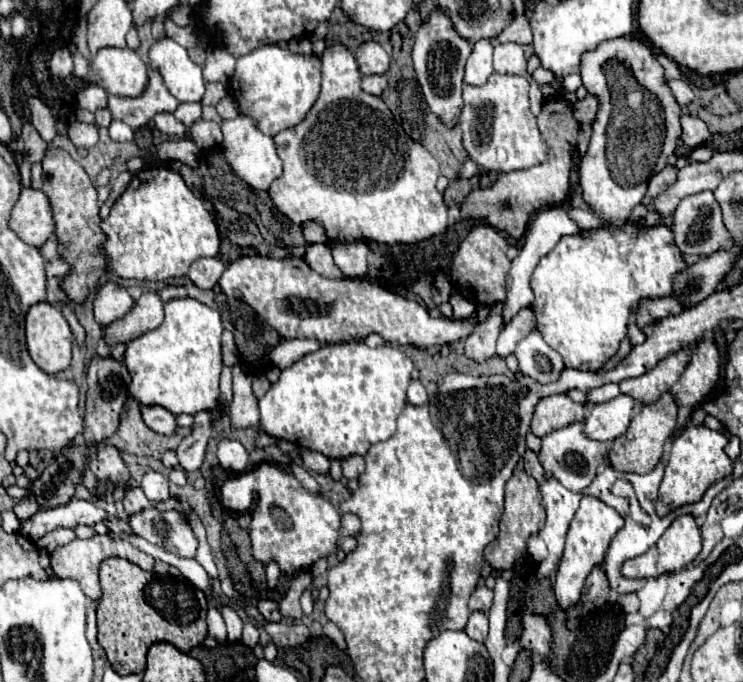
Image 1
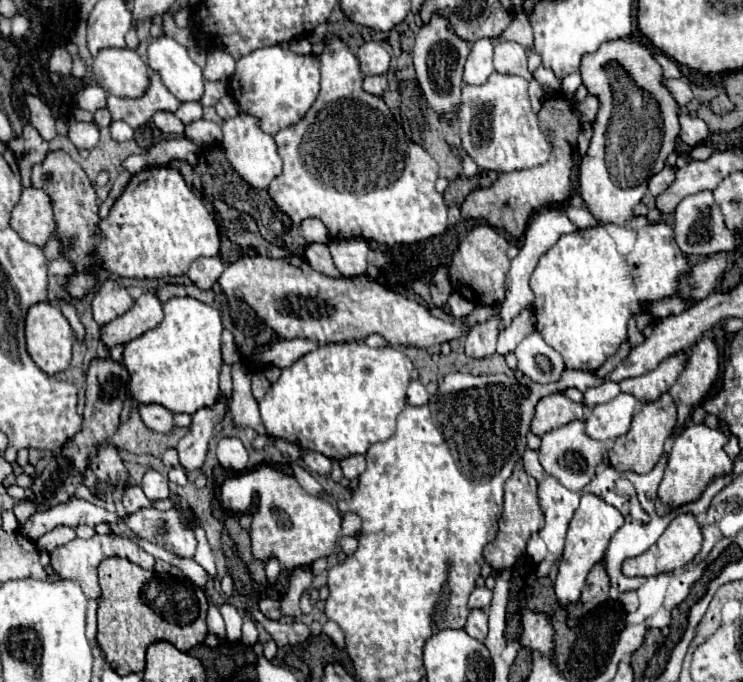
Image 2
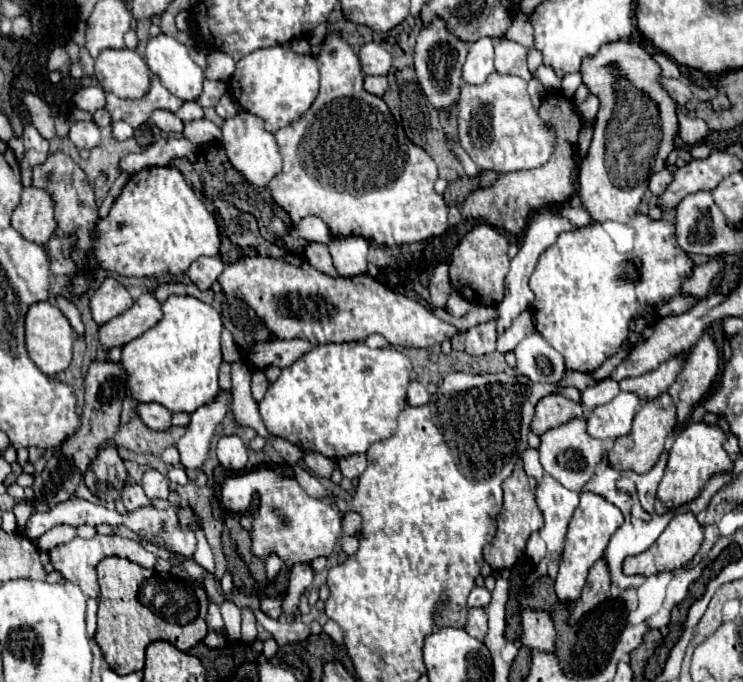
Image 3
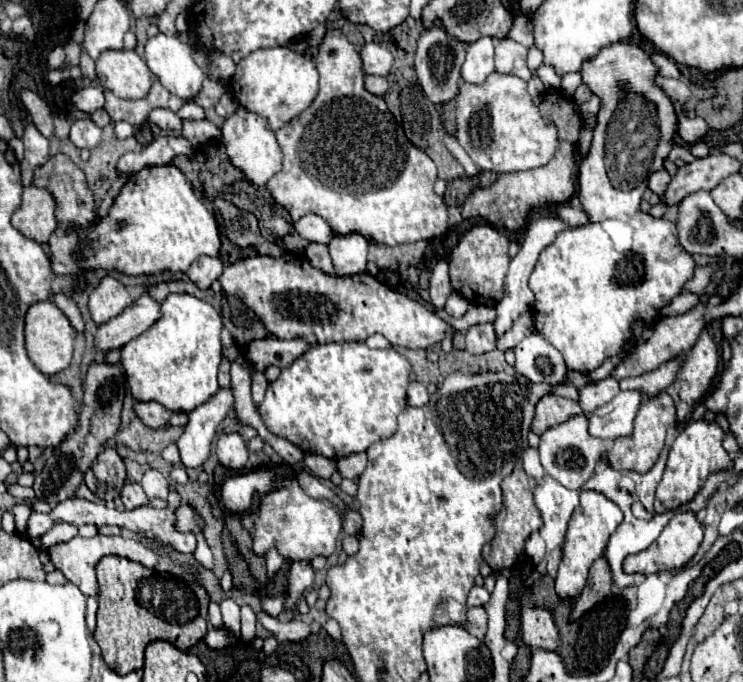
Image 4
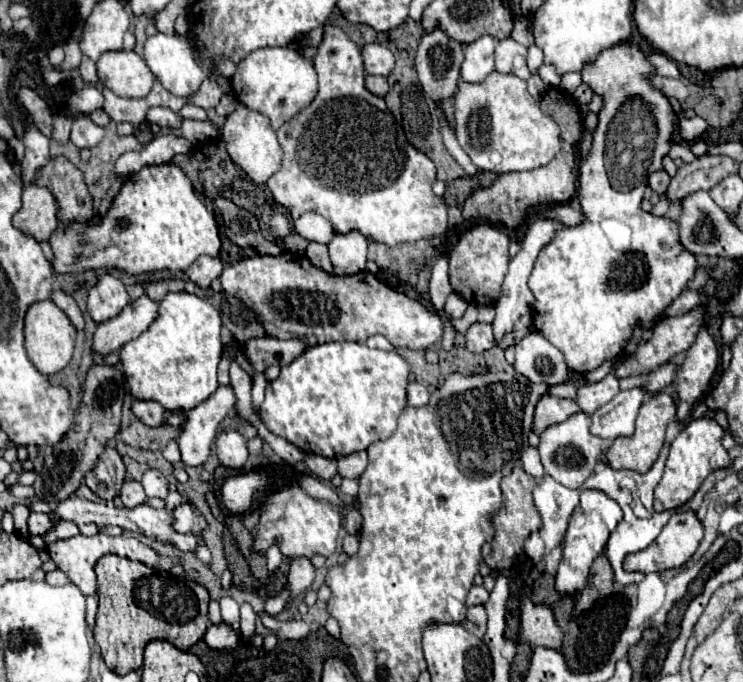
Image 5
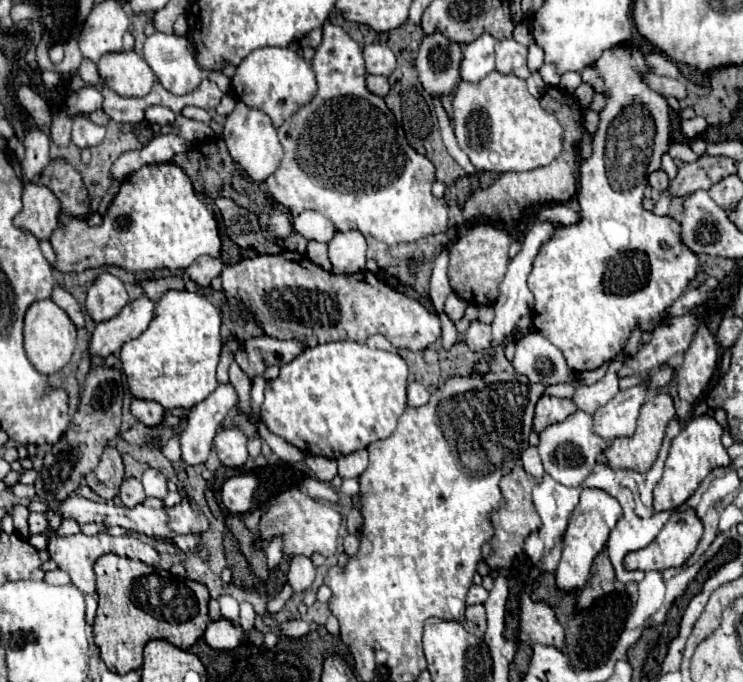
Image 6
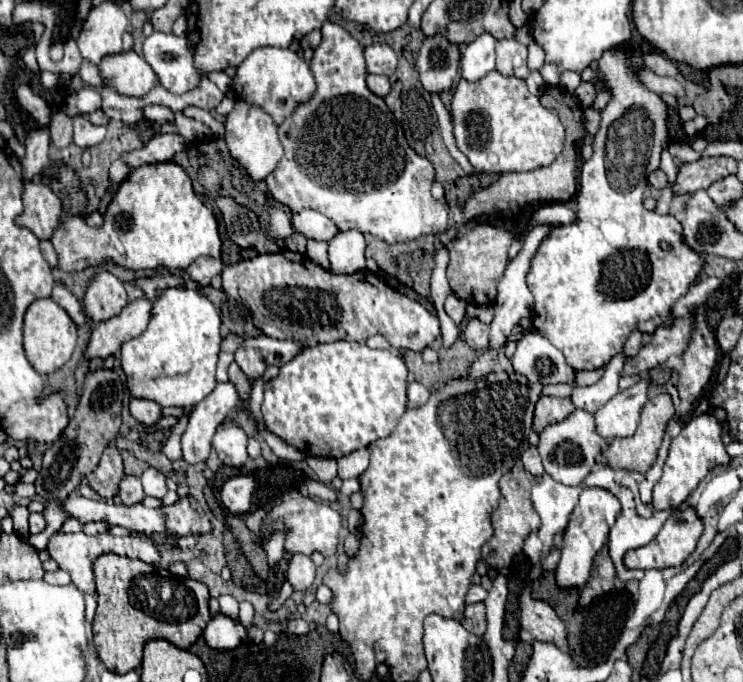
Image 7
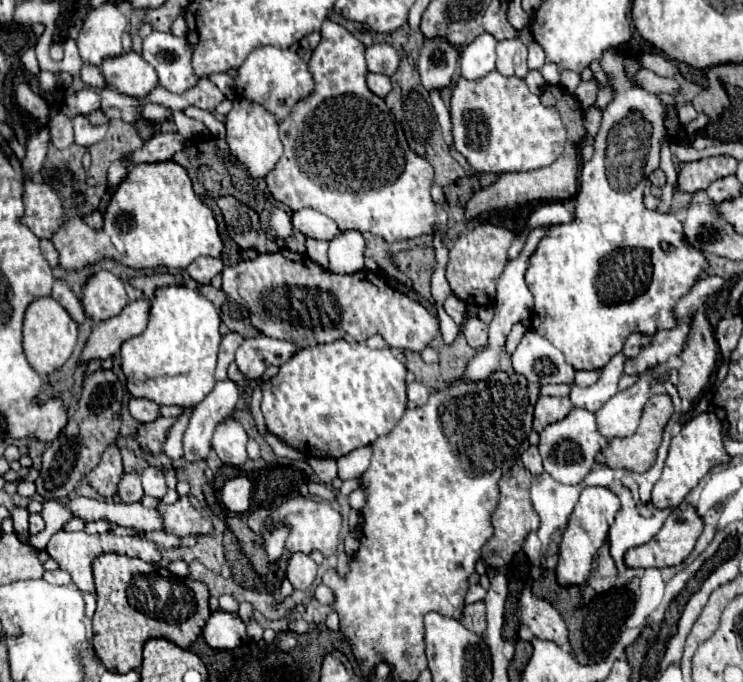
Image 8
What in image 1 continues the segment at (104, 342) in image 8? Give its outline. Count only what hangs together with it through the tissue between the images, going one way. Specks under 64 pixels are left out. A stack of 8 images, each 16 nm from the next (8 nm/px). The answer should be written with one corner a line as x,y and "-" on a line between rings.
144,292
126,316
104,326
104,342
108,346
126,344
132,338
138,338
144,332
158,328
162,320
164,320
164,304
160,296
156,296
156,292

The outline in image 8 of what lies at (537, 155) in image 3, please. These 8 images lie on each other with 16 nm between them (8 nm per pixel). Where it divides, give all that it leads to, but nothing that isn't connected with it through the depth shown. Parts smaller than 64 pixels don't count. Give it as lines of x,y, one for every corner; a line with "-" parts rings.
492,70
488,76
480,80
464,80
462,76
458,78
450,98
450,120
454,148
468,160
474,172
528,172
550,166
562,154
568,136
558,108
544,106
540,98
528,90
522,78
508,78
502,76
498,70

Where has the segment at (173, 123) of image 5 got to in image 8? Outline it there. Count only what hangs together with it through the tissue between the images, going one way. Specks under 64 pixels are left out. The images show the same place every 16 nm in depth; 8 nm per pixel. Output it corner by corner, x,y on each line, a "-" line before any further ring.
152,102
138,106
138,112
142,112
144,118
154,120
154,122
162,122
162,120
170,118
170,110
168,110
168,108
164,108
164,106
160,106
160,104
152,104

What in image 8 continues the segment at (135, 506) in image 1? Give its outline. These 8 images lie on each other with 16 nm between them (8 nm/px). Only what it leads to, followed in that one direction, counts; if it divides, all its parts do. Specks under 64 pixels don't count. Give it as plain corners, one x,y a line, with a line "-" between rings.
136,470
124,472
124,476
120,478
120,484
118,484
118,496
128,504
142,500
144,492
142,492
142,484
140,484
140,474

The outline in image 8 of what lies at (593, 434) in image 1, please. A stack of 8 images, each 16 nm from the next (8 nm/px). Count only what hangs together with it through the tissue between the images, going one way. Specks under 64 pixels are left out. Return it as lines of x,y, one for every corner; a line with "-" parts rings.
650,368
648,372
644,372
634,386
612,396
606,402
606,406
602,406
596,412
598,430
604,438
612,440
616,436
622,438
622,436
634,434
634,430
638,428
640,416
644,412
644,406
650,398
650,388
656,382
654,370
656,368

